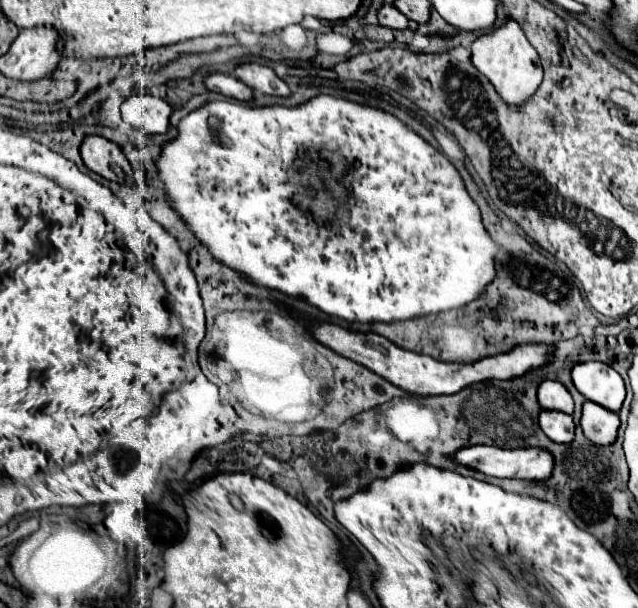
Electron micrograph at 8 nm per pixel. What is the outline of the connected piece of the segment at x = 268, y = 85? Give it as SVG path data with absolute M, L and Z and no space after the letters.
M242 64L236 68L236 78L242 80L246 86L250 86L252 90L270 94L270 96L288 96L290 90L284 84L284 80L280 80L272 68L262 66L262 64Z

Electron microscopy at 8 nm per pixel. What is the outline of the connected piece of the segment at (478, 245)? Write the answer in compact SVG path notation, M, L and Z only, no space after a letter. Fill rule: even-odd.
M324 94L320 98L308 100L306 106L302 104L302 106L292 109L280 105L256 107L240 102L214 100L196 109L196 112L188 114L188 118L184 118L180 122L178 138L168 142L162 148L162 156L156 160L156 166L158 166L158 176L170 196L170 204L184 218L184 222L198 236L198 240L212 252L212 256L216 256L220 262L234 268L236 272L248 276L258 286L274 288L288 296L300 296L300 298L308 300L310 304L318 306L324 314L338 316L348 322L408 320L408 318L416 318L416 316L434 314L440 310L462 308L468 302L476 300L480 296L480 292L486 288L486 284L492 282L492 276L496 274L492 238L488 236L488 232L484 232L484 226L480 220L480 210L468 196L464 182L460 180L460 174L456 172L456 168L450 164L450 160L442 152L438 152L428 142L424 142L418 134L408 130L398 118L394 118L392 114L386 114L382 110L370 108L370 106L360 106L360 104L346 102L340 98L330 98ZM314 146L320 146L326 152L338 152L340 161L338 164L328 164L328 160L324 156L320 156L314 150ZM302 194L308 194L308 198L322 196L324 200L332 200L332 202L336 202L336 208L328 218L310 214L308 208L298 208L298 196L302 196Z

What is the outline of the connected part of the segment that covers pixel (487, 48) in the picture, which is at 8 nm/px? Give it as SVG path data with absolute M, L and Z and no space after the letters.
M508 20L502 28L494 28L488 34L480 36L472 44L470 60L474 68L490 80L502 102L506 102L508 106L522 106L524 102L528 102L542 82L540 58L536 56L536 50L532 48L532 44L528 44L522 28L514 20Z

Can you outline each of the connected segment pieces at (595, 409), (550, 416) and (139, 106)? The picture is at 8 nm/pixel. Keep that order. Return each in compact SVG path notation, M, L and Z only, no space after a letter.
M586 400L584 408L582 408L580 424L582 424L584 436L588 440L592 440L598 446L608 446L616 440L620 418L618 418L618 414L602 408L600 404Z
M542 410L540 412L540 428L552 442L568 444L574 440L574 420L568 414Z
M150 94L130 96L122 104L120 112L126 124L138 128L144 134L166 134L170 128L170 104Z

